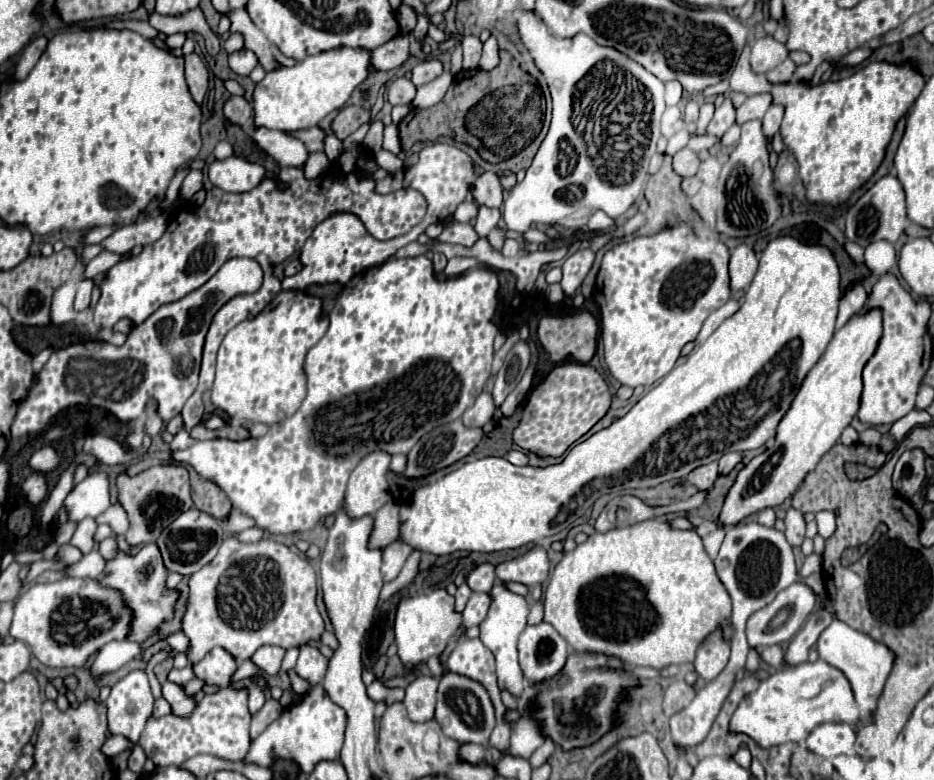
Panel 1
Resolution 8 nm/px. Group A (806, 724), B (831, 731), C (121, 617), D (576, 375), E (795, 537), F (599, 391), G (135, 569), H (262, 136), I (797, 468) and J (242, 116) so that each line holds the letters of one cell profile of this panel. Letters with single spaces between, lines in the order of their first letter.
A
B
C
D F
E
G
H
I
J

